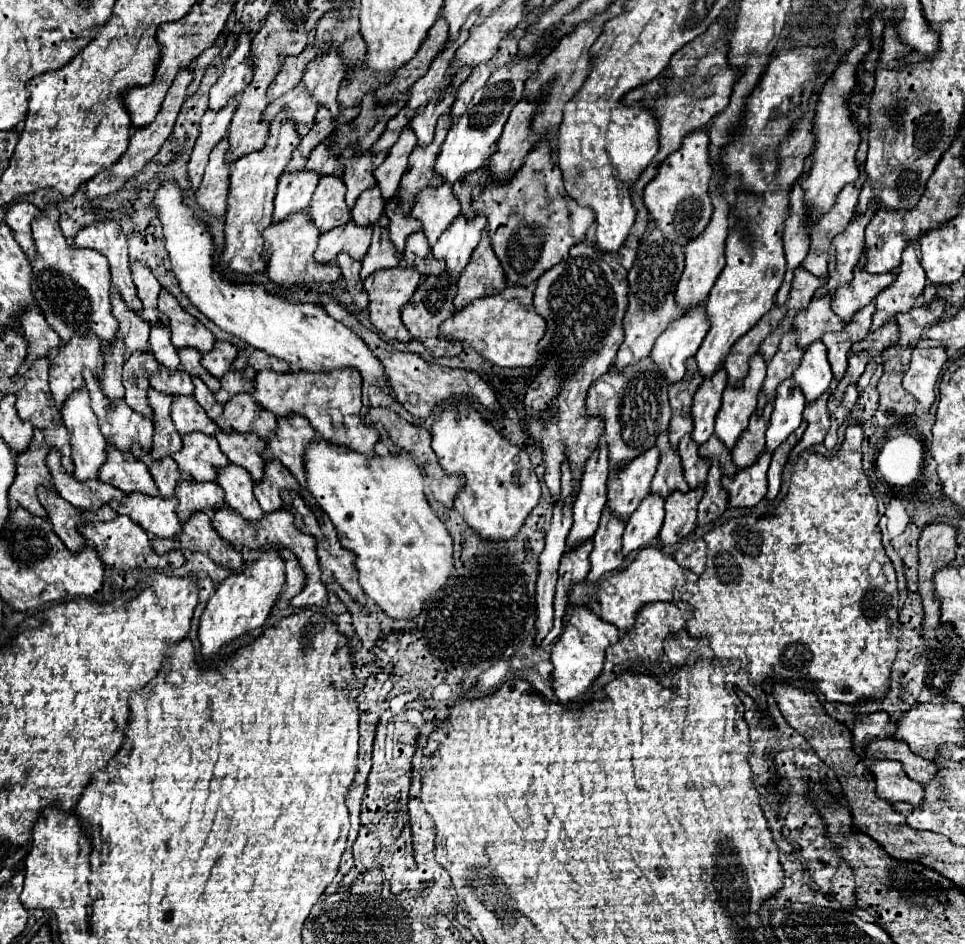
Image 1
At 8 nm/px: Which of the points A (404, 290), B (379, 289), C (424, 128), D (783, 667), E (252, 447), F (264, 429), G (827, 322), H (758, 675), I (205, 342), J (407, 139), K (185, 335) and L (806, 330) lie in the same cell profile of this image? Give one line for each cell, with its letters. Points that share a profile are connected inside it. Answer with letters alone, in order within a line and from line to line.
A B
C
D H
E
F
G L
I K
J

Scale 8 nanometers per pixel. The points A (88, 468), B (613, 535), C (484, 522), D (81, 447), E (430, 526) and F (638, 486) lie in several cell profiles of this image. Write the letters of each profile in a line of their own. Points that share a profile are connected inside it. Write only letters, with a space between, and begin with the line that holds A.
A D
B
C
E
F

